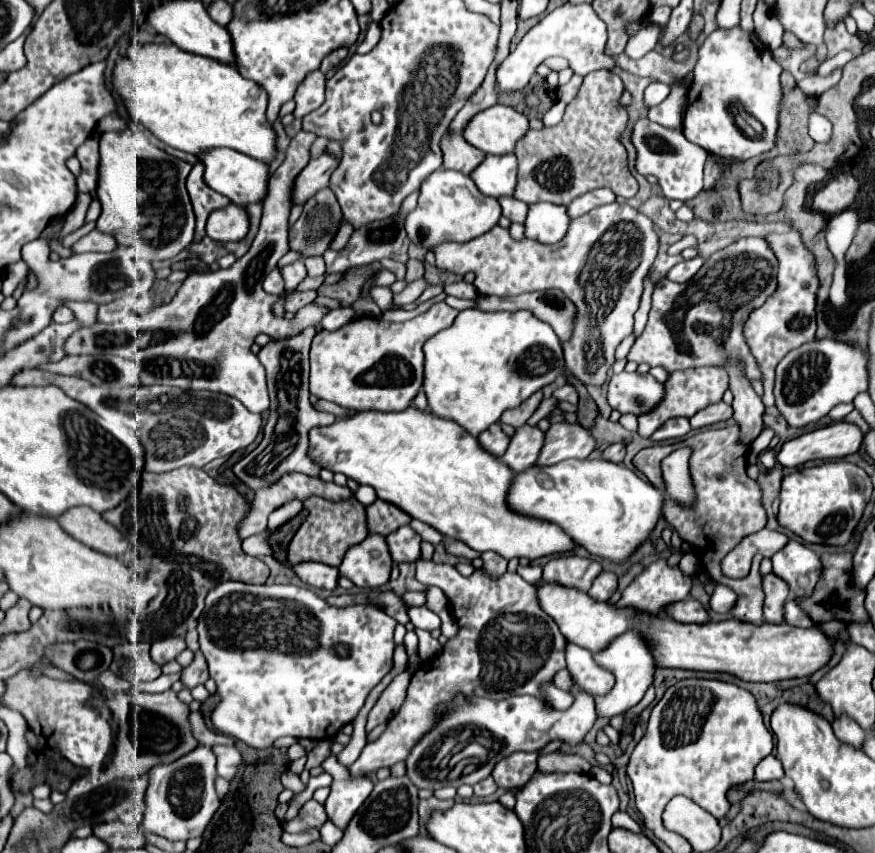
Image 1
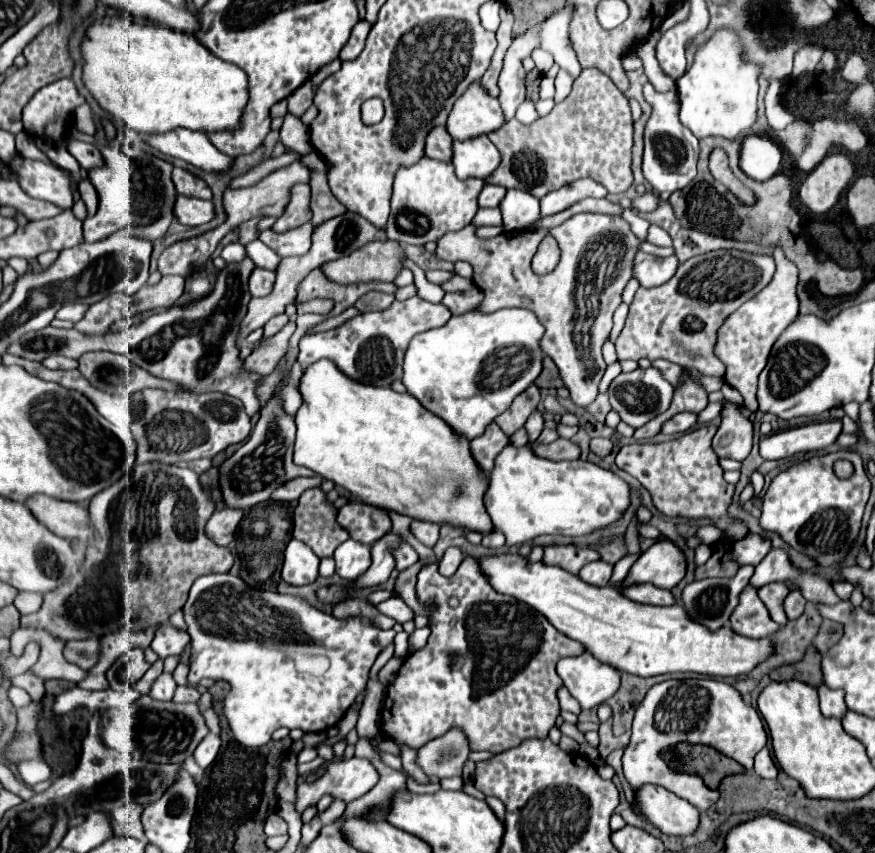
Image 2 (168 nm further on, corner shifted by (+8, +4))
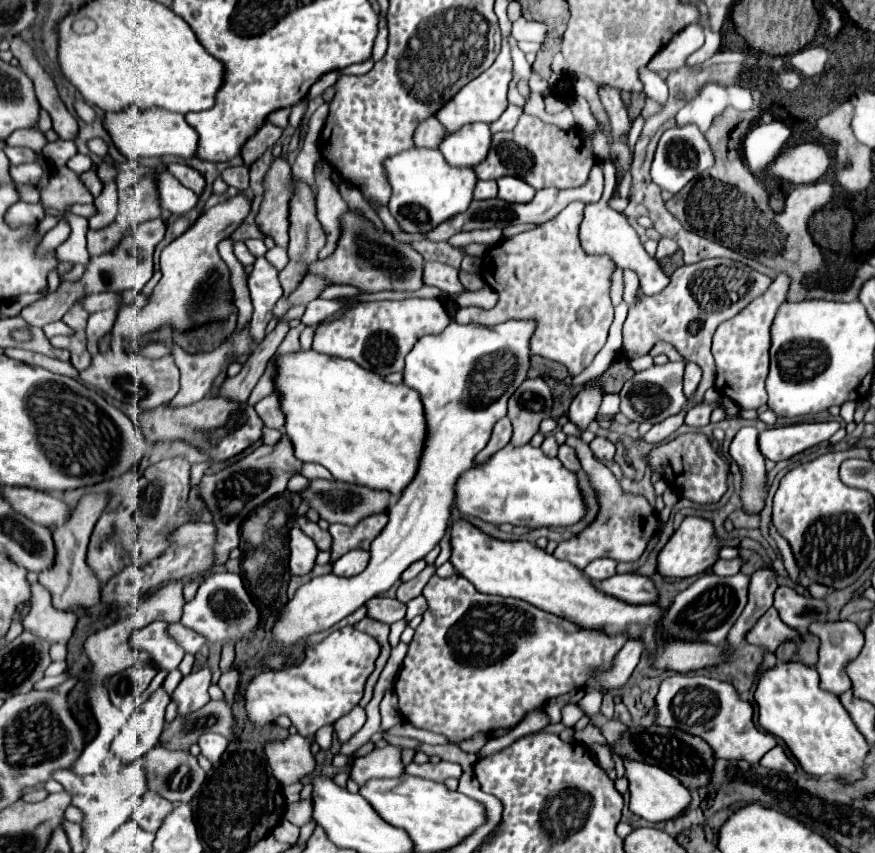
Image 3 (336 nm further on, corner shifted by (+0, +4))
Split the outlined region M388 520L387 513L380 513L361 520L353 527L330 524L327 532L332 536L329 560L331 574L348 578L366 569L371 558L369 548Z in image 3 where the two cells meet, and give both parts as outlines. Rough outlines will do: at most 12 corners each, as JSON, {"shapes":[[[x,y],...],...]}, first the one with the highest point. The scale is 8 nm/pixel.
{"shapes":[[[387,513],[353,527],[338,523],[332,536],[329,564],[352,550],[369,551],[388,520]],[[367,550],[347,552],[334,562],[331,574],[346,578],[367,568]]]}

